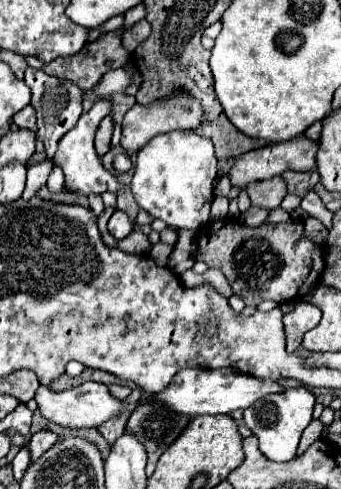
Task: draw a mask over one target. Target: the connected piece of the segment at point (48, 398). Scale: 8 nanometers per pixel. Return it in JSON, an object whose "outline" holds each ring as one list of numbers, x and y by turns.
{"outline":[[83,383,79,387,71,387,67,391,55,393,49,387,41,385,35,393,35,401,39,405,39,411,43,417,65,425,65,427,97,427,117,415,121,415,125,411,125,401,113,397,107,389,107,385,103,383]]}

